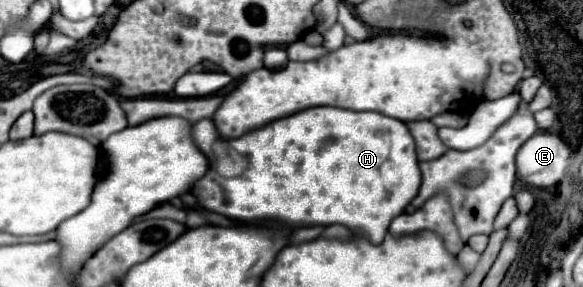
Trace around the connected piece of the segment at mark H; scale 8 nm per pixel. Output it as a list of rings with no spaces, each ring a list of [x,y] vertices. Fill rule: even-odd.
[[[330,106],[300,110],[298,114],[270,122],[238,140],[232,140],[234,150],[248,160],[246,170],[234,178],[222,178],[214,170],[214,142],[223,140],[212,137],[210,141],[215,130],[212,118],[192,125],[192,140],[208,157],[209,168],[200,180],[192,184],[190,194],[210,212],[246,224],[272,222],[292,228],[342,224],[364,234],[372,244],[380,244],[386,238],[388,226],[394,238],[428,230],[444,238],[446,250],[452,256],[456,256],[464,246],[444,194],[430,198],[412,214],[402,214],[418,194],[420,170],[414,140],[406,124],[396,118],[380,112],[356,112]]]

